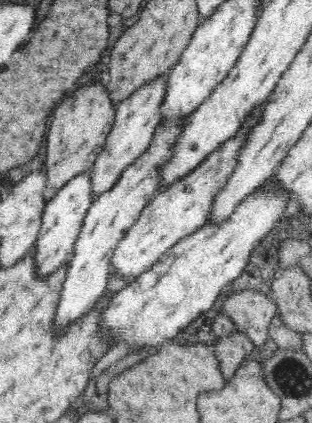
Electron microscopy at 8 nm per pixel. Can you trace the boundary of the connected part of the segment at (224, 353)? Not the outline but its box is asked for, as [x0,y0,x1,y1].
[214,331,256,382]

